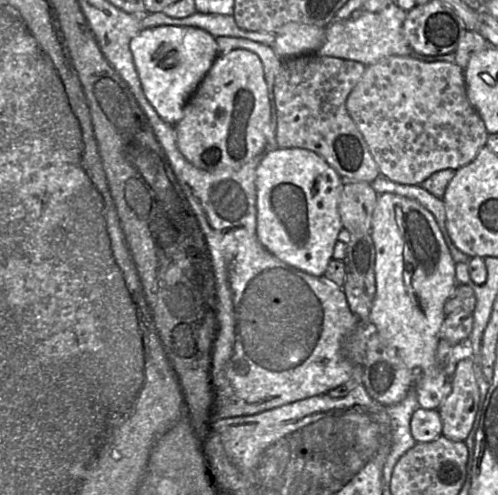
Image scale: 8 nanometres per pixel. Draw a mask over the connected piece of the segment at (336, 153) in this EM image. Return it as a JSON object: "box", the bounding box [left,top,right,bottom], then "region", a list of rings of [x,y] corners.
{"box":[273,54,379,183],"region":[[[315,54],[282,59],[273,88],[277,147],[313,151],[344,181],[372,183],[379,175],[378,167],[346,109],[347,97],[365,69],[357,61]]]}

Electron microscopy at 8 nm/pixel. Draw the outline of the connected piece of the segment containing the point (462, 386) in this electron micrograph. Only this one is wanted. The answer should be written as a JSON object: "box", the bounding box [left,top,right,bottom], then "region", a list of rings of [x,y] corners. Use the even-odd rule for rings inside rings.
{"box":[438,358,480,441],"region":[[[462,358],[451,376],[452,390],[438,407],[442,422],[442,436],[464,441],[470,434],[480,406],[474,362]]]}

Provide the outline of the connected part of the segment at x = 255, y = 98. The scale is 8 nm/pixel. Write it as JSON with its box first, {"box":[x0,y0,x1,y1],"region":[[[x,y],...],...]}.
{"box":[176,50,271,171],"region":[[[234,50],[218,57],[195,94],[184,107],[184,118],[176,124],[178,147],[195,167],[211,171],[237,170],[260,155],[267,145],[267,126],[271,120],[271,104],[268,96],[264,69],[260,58],[247,50]]]}

